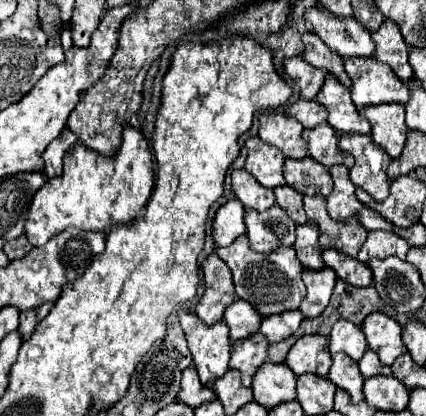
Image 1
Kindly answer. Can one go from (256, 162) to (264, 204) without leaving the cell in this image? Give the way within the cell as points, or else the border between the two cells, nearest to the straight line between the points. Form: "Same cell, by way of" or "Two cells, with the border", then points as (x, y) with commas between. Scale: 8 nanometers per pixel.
Two cells, with the border (244, 168), (262, 186), (273, 189)

